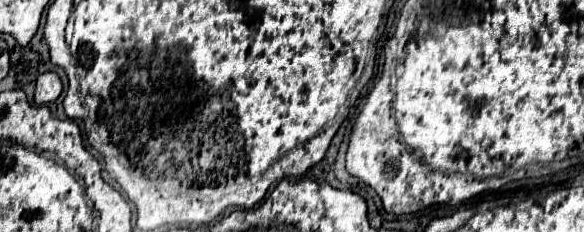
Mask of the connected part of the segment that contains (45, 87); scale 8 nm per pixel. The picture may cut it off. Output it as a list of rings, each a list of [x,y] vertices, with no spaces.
[[[44,72],[36,78],[36,94],[34,102],[36,104],[48,104],[56,100],[62,92],[62,80],[56,72]]]

